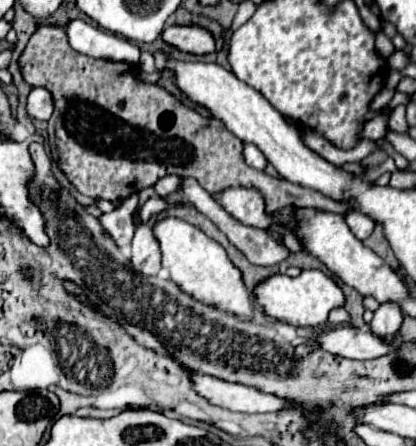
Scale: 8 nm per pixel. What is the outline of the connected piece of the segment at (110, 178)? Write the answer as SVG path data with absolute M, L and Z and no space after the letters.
M39 27L29 39L27 49L21 57L21 71L27 83L33 87L45 87L51 91L55 101L55 111L49 119L49 139L57 147L57 163L67 179L83 193L93 199L123 201L125 197L151 187L157 179L165 175L195 177L203 189L217 195L227 187L255 187L261 191L267 211L281 209L285 205L297 207L317 207L333 213L343 213L349 209L347 203L333 201L319 191L289 183L285 179L273 179L263 171L257 171L243 161L243 141L239 141L225 125L213 117L201 117L193 109L187 109L171 93L159 85L139 83L133 75L133 65L113 63L105 59L93 59L71 49L67 35L57 27Z

